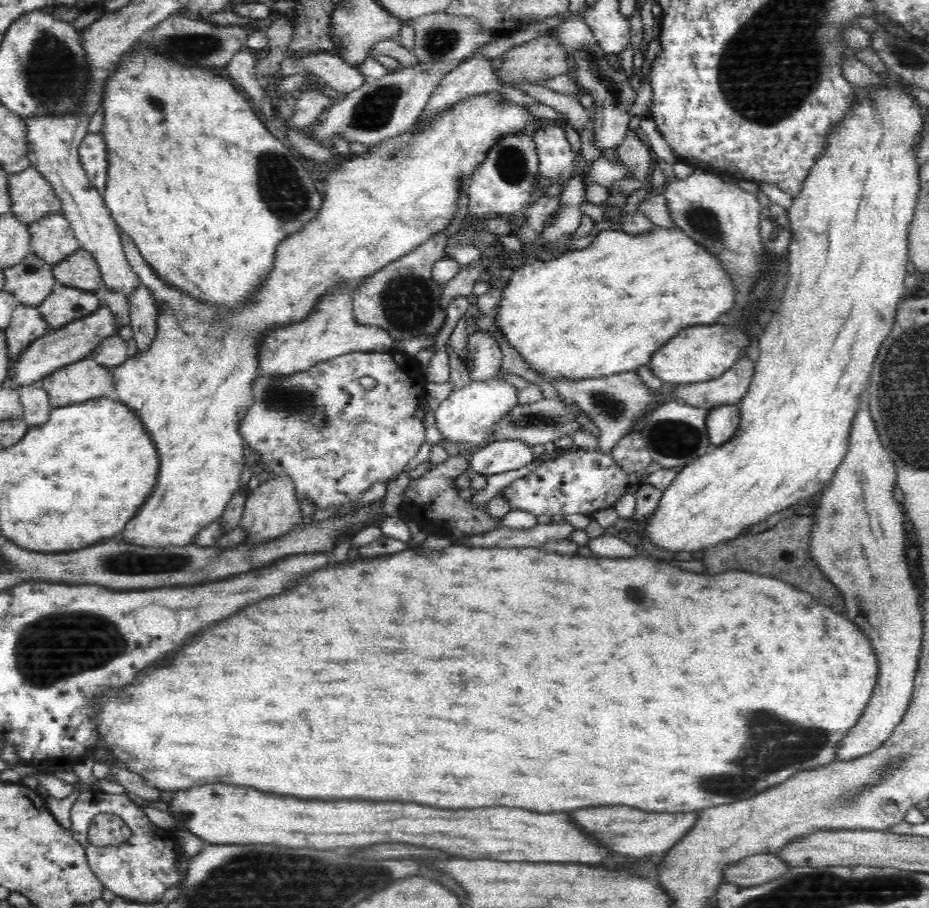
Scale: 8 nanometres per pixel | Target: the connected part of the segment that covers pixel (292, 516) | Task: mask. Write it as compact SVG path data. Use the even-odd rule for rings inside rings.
M287 475L273 476L268 482L259 484L252 495L247 498L240 524L240 528L248 531L248 536L244 541L259 543L268 542L270 539L279 539L302 522L301 512L292 478Z

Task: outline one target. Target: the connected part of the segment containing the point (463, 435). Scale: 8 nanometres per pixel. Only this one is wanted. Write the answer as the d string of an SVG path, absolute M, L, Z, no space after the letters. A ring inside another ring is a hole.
M503 376L491 379L472 380L468 385L453 389L435 410L436 423L440 433L454 443L480 444L489 434L494 423L504 418L517 405L519 392Z

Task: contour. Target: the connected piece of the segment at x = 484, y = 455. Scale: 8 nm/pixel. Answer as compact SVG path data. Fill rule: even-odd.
M501 441L480 449L471 456L471 467L477 474L487 477L524 468L535 459L528 445L519 441Z

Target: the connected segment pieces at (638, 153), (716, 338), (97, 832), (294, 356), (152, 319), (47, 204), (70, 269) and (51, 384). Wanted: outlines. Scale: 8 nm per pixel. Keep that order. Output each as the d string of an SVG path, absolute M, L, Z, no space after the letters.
M626 132L626 138L616 147L615 157L627 168L631 168L631 178L651 172L652 151L638 137L636 132Z
M715 323L682 329L674 338L664 343L649 359L647 367L664 385L694 385L724 374L737 360L742 350L749 346L749 337L742 328Z
M103 812L96 816L95 826L89 832L89 840L99 847L119 845L127 842L131 833L130 827L120 816Z
M342 294L340 298L328 298L316 314L312 313L308 322L300 321L300 326L292 330L272 329L268 338L264 337L264 354L259 354L259 376L270 376L273 380L303 373L304 370L318 365L319 361L330 360L348 352L378 351L387 352L396 347L392 335L372 326L364 327L354 318L353 294Z
M138 285L128 300L130 326L136 340L136 354L144 351L157 333L157 305L154 305L147 286Z
M31 166L23 173L12 174L8 181L9 197L11 200L11 213L21 225L30 227L36 222L43 221L45 217L60 213L62 210L61 200L53 192L48 181Z
M82 248L60 261L58 265L53 265L53 273L58 284L71 286L73 289L97 293L103 288L96 259Z
M89 357L55 370L39 383L48 393L50 404L54 409L113 396L115 390L110 368L101 366Z

